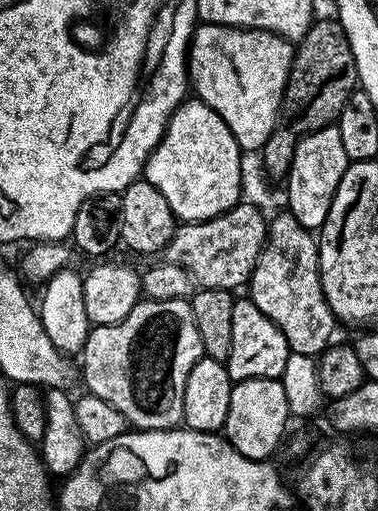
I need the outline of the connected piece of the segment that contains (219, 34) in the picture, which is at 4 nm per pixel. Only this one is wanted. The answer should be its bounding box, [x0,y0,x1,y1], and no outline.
[189,24,294,150]

